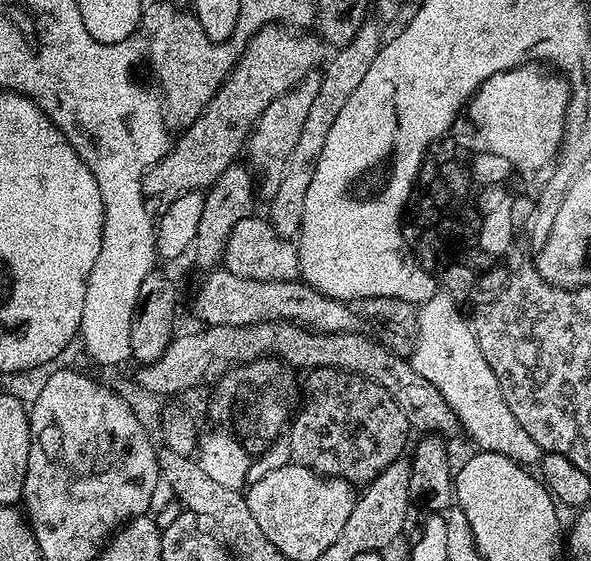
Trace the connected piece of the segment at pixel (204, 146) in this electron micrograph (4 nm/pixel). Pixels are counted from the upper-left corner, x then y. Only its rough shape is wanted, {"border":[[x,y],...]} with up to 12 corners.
{"border":[[266,25],[143,176],[166,207],[240,160],[257,119],[324,64],[324,42]]}

